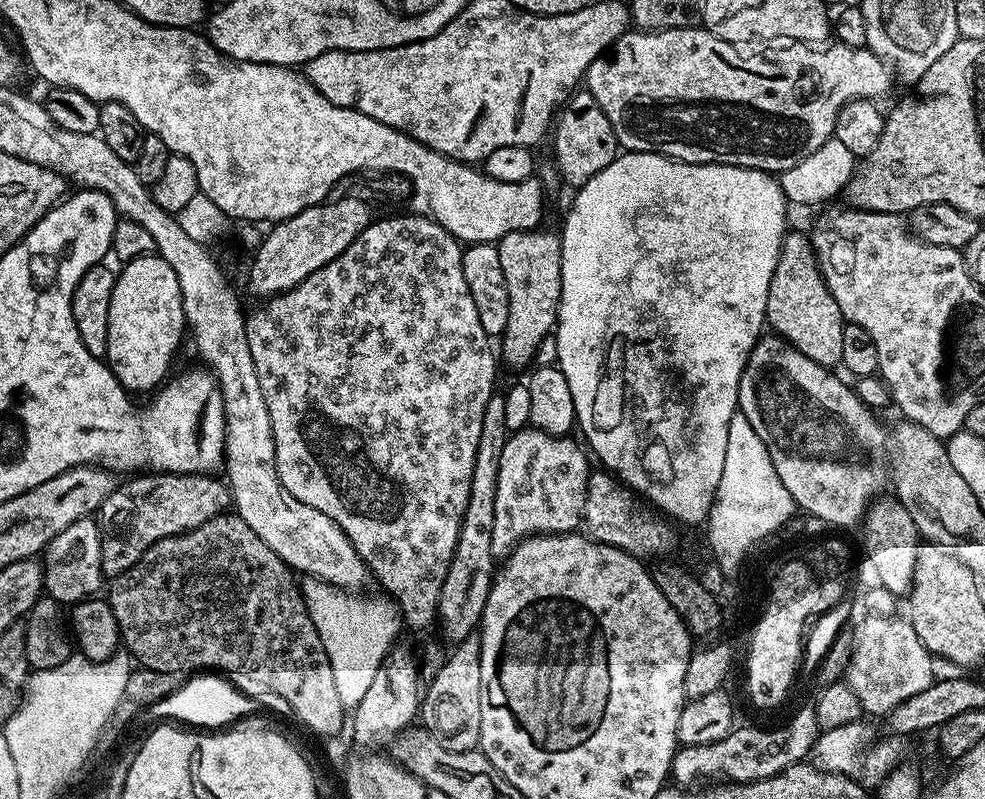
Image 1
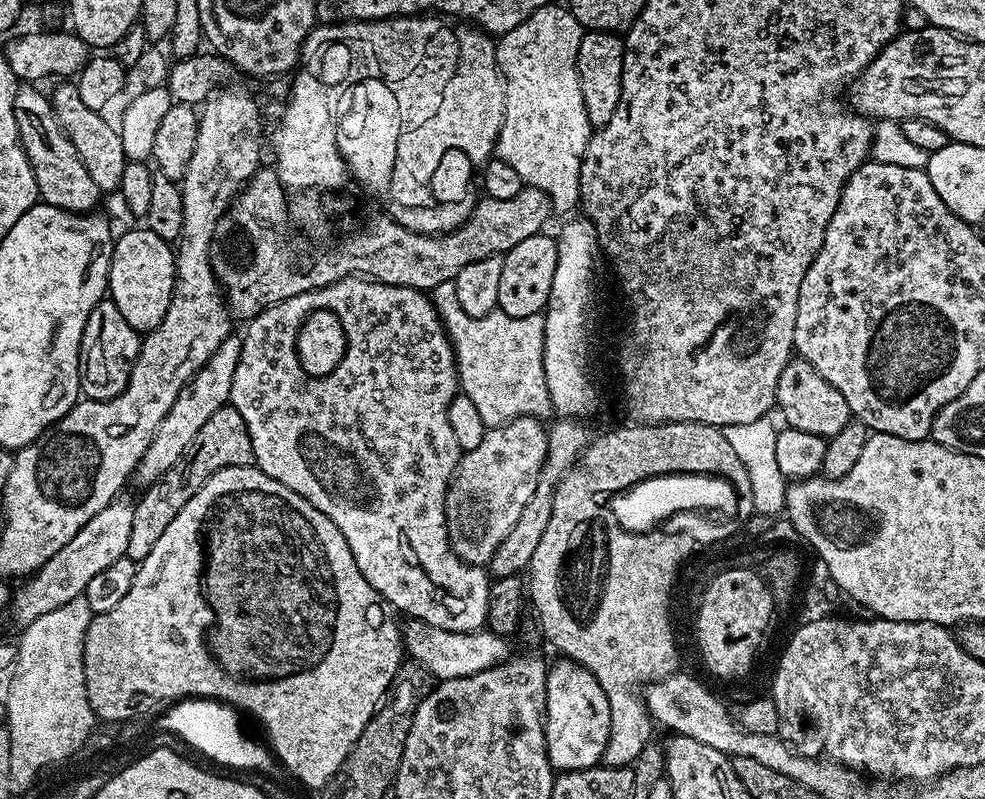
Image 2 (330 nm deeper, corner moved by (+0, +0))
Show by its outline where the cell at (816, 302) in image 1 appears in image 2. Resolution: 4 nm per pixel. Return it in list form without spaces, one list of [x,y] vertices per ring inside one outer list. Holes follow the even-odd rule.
[[[799,358],[789,359],[788,364],[782,370],[778,378],[778,390],[776,391],[776,408],[784,415],[783,423],[794,430],[804,431],[806,434],[816,434],[825,438],[831,438],[853,419],[850,406],[846,406],[846,398],[810,362]]]

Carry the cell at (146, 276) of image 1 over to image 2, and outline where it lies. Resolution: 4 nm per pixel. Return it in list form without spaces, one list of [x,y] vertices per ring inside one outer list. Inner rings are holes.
[[[146,226],[115,237],[112,264],[108,267],[108,292],[118,310],[122,310],[122,318],[126,318],[136,332],[150,333],[166,318],[166,306],[170,306],[175,281],[176,257],[169,241],[158,238],[158,234]]]

